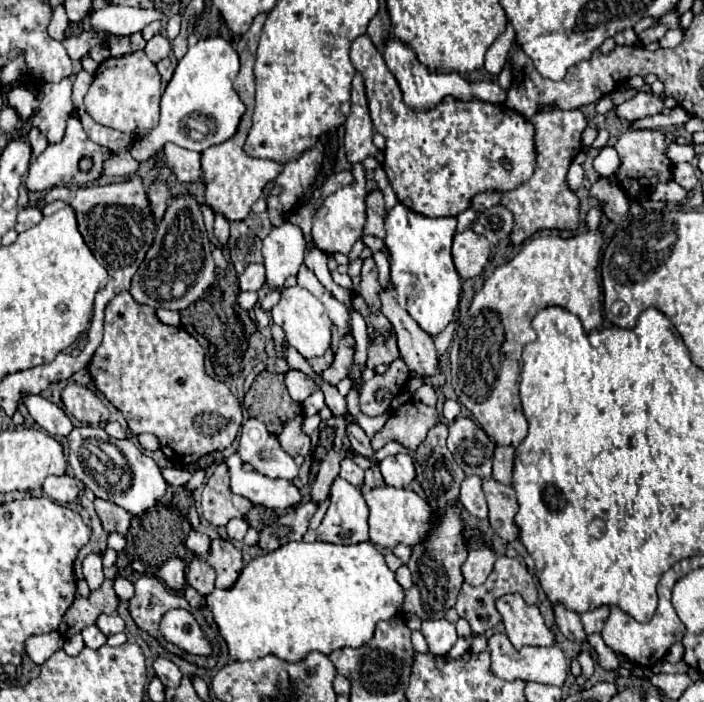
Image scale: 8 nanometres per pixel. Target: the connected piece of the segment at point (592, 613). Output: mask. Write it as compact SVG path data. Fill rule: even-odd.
M600 606L600 608L594 608L594 610L588 610L588 612L580 614L584 630L588 632L588 636L602 630L602 626L604 626L604 622L608 618L608 612L610 612L608 606Z

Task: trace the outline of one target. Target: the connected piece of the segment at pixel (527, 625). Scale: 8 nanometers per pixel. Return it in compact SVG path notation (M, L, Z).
M508 594L496 602L502 614L506 636L516 650L524 646L556 646L556 634L546 626L536 606L526 606L522 596Z

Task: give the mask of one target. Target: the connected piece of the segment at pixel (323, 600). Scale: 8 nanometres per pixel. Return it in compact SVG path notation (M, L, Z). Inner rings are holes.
M320 540L312 544L288 542L278 550L252 560L230 590L216 588L206 596L206 604L212 608L218 630L234 660L258 660L274 654L288 662L302 660L312 650L330 654L338 648L360 648L368 644L376 624L396 616L402 602L404 588L396 582L394 572L372 542L338 546Z

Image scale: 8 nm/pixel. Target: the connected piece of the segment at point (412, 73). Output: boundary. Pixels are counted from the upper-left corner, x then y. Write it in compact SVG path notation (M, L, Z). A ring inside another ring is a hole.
M394 36L386 38L382 54L384 54L386 66L396 76L396 80L398 80L402 92L404 92L404 102L410 108L414 108L414 110L432 108L444 96L456 96L458 100L490 100L492 104L504 104L506 102L508 90L504 90L498 82L474 82L474 84L470 84L464 78L460 78L460 74L456 74L456 72L436 72L436 70L430 70L428 66L424 66L416 58L414 50L408 44L404 44L402 40L396 40Z

